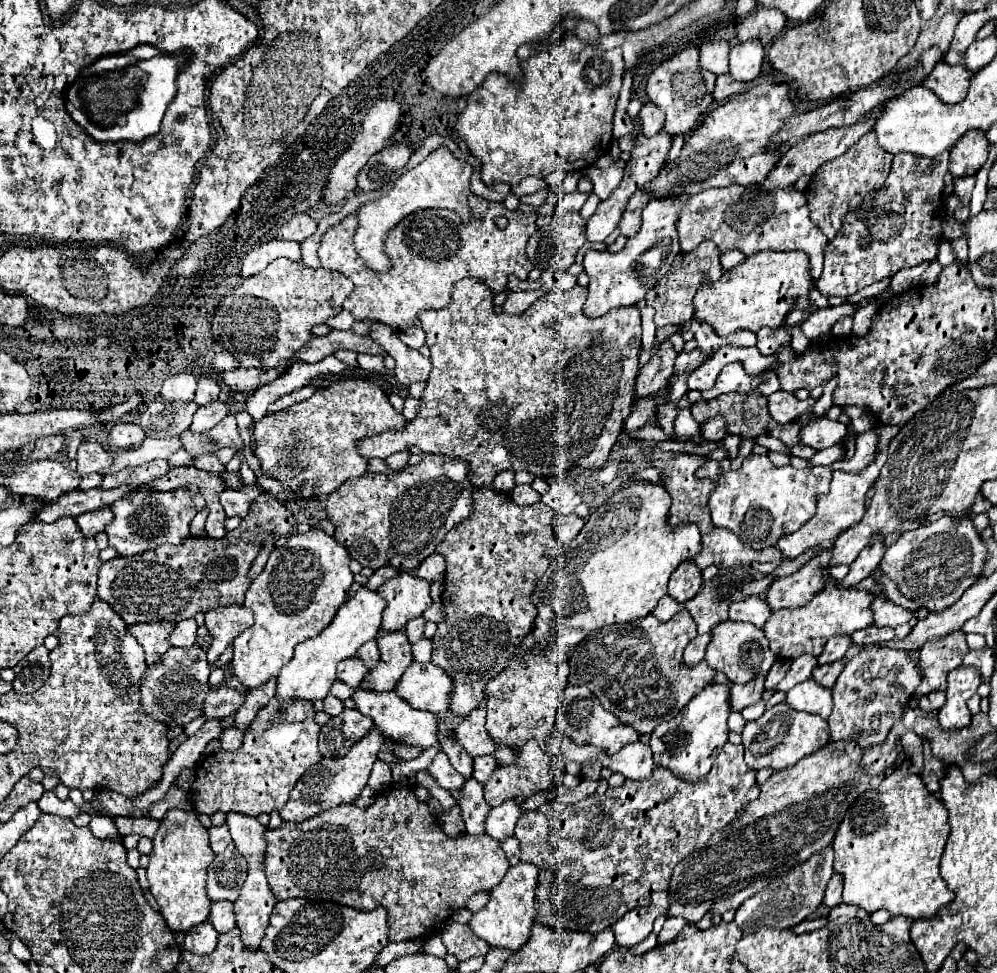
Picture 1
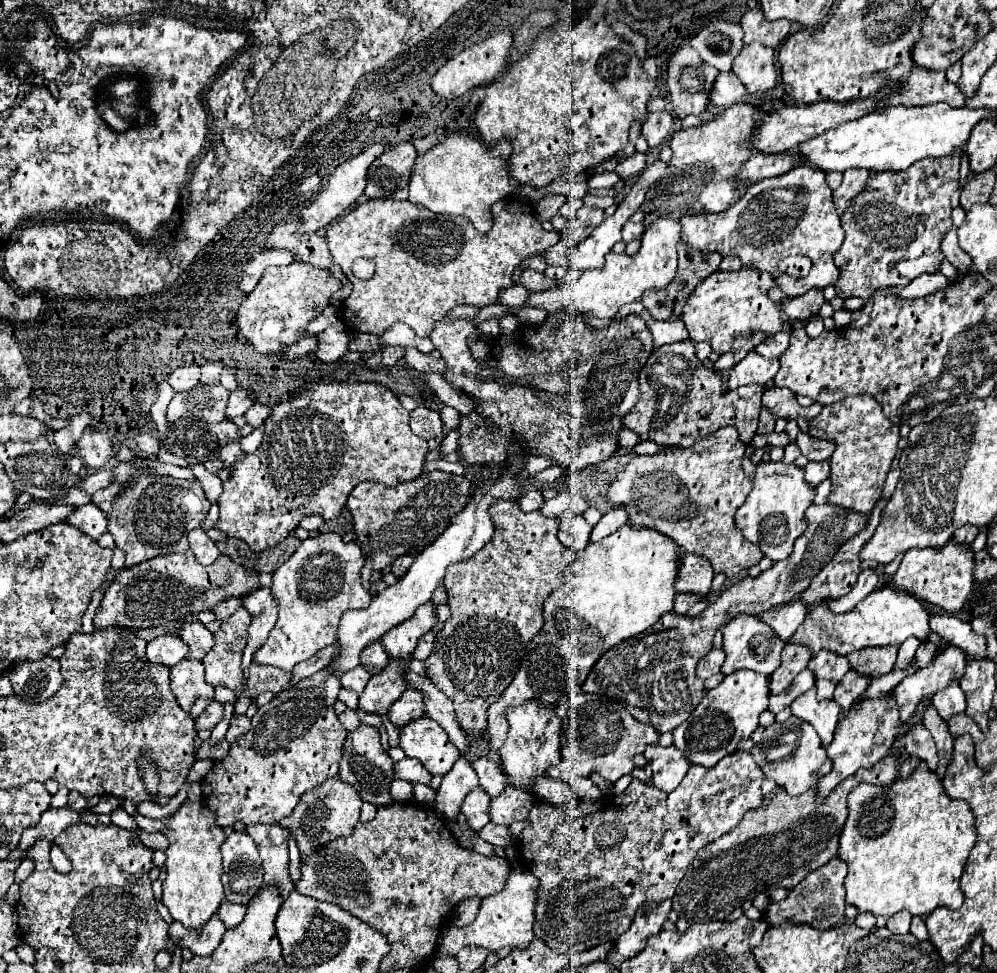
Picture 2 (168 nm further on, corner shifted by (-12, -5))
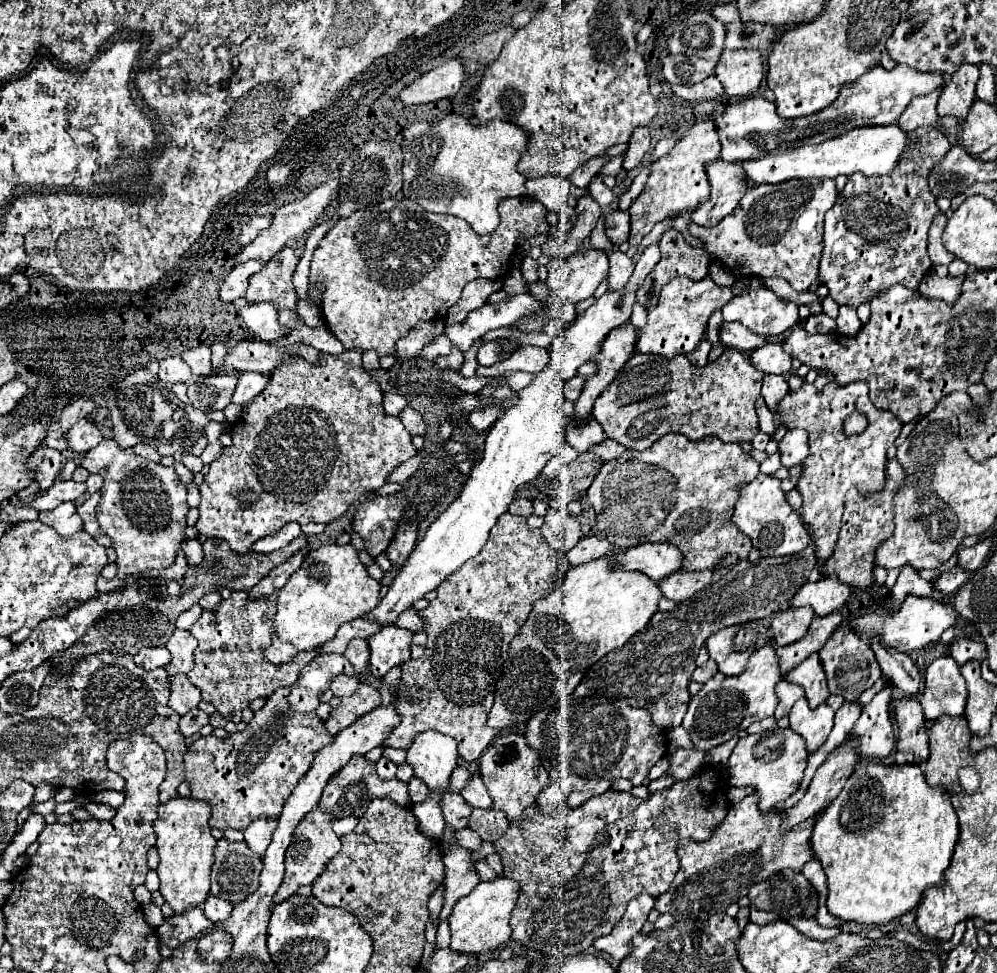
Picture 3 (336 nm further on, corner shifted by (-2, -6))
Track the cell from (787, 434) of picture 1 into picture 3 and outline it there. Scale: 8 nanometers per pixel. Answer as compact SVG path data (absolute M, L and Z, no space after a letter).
M610 438L604 440L602 444L590 448L590 450L592 450L594 454L598 454L602 460L616 460L616 458L620 458L620 456L626 452L626 448L622 448L620 444L614 444Z

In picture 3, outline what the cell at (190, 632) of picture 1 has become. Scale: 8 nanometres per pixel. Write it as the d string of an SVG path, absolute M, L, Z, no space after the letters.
M174 630L172 638L166 644L166 648L172 654L172 662L166 666L168 676L180 674L180 672L186 674L186 672L192 670L196 646L198 646L198 642L196 642L196 638L190 632L186 632L186 630Z

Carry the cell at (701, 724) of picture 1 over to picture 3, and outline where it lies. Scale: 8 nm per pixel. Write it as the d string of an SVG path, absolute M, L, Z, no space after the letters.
M764 646L750 658L748 668L740 676L724 676L716 674L710 678L698 694L692 696L686 716L682 720L682 728L690 734L694 742L694 750L706 754L712 748L728 742L732 736L736 736L740 730L746 730L750 724L760 722L762 718L768 718L774 714L776 706L776 694L774 686L780 682L780 670L776 652L770 646Z

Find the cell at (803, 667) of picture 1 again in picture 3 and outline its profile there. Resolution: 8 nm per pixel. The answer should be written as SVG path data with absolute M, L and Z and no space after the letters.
M780 680L780 682L776 684L776 696L778 696L778 706L776 706L776 710L774 710L774 718L780 720L780 718L788 716L792 704L794 704L798 698L804 696L804 690L802 690L802 686L798 686L798 684L792 684L792 682L788 682L788 680Z

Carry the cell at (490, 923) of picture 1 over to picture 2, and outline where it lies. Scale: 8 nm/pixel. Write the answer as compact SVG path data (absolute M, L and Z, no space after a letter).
M512 869L504 889L500 893L494 893L482 899L478 915L470 925L462 929L450 927L440 935L440 943L438 943L440 949L446 951L448 955L456 955L462 947L468 947L468 945L484 947L486 951L492 951L492 953L500 951L502 947L510 947L510 949L528 947L528 943L534 939L532 925L534 925L536 897L538 897L538 879L530 871Z

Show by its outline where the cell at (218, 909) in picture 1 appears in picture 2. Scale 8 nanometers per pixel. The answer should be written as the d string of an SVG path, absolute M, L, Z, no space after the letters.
M222 901L222 905L218 907L218 917L226 927L240 925L244 915L246 915L246 905L234 905L230 901Z

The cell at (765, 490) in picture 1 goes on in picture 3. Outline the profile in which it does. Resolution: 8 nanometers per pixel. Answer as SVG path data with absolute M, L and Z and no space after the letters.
M758 474L750 484L742 488L732 514L732 522L738 526L740 532L744 532L752 540L752 546L760 552L762 558L798 554L808 546L810 540L802 516L788 504L780 482L782 480L776 476Z

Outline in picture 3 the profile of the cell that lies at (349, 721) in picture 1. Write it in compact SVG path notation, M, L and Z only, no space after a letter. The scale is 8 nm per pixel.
M354 756L354 758L350 758L350 762L346 764L344 770L338 770L328 780L328 784L322 792L322 798L320 798L320 806L326 808L326 812L330 812L334 818L342 818L342 816L358 816L360 818L366 812L366 806L374 798L390 798L392 802L396 802L400 806L408 806L408 808L412 806L406 782L380 780L376 774L376 764L368 762L364 756Z

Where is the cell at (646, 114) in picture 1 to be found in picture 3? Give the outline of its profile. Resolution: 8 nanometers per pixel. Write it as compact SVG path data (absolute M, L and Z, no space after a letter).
M638 126L628 142L628 150L624 156L624 170L632 170L642 162L644 154L650 150L650 142L652 142L652 136L648 126Z

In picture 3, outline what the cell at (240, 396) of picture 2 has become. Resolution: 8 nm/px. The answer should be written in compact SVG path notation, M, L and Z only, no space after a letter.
M242 372L238 378L238 386L232 394L232 404L238 406L246 406L254 396L258 396L262 392L262 388L266 386L268 378L256 372Z

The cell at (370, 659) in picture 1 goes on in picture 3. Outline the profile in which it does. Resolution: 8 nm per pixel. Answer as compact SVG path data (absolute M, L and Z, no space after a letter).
M354 638L354 640L350 642L350 646L346 648L344 656L354 664L354 668L356 668L360 674L364 674L364 672L368 670L368 664L370 664L370 646L368 646L368 642L362 640L362 638Z

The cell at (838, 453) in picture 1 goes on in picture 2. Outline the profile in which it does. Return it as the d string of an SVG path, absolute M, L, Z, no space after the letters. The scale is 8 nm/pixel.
M828 461L808 463L808 465L804 467L804 479L806 479L812 487L820 485L822 481L826 481L828 475L830 475L830 465L828 465Z

